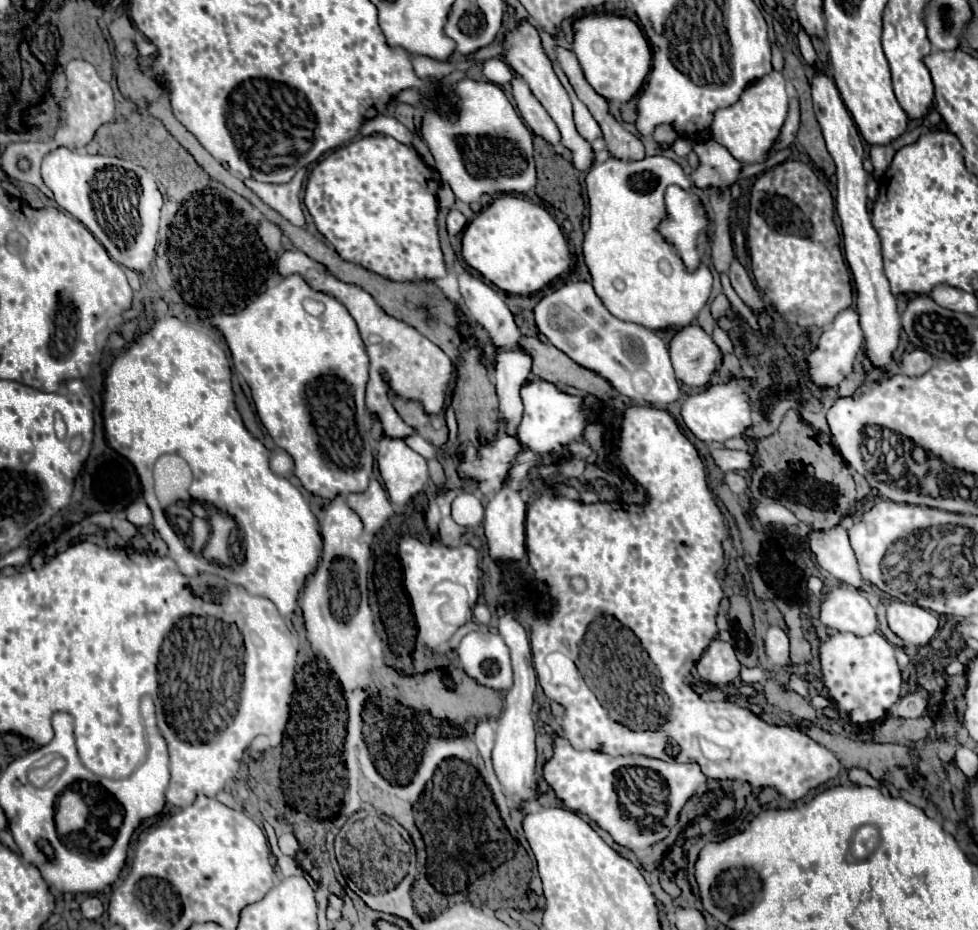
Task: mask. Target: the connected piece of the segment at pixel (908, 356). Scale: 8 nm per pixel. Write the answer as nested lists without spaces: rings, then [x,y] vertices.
[[[911,351],[911,353],[905,353],[903,355],[903,361],[901,361],[901,367],[903,367],[903,373],[909,375],[909,377],[921,377],[925,375],[933,365],[933,357],[929,353],[923,353],[923,351]]]

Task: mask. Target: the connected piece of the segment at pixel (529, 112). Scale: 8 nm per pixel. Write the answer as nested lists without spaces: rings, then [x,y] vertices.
[[[515,77],[511,81],[513,87],[513,99],[517,103],[519,115],[525,121],[525,125],[539,137],[543,137],[549,145],[559,145],[561,143],[561,135],[557,125],[553,123],[553,119],[549,117],[549,113],[539,105],[539,101],[535,101],[533,93],[529,91],[527,83],[521,77]]]

